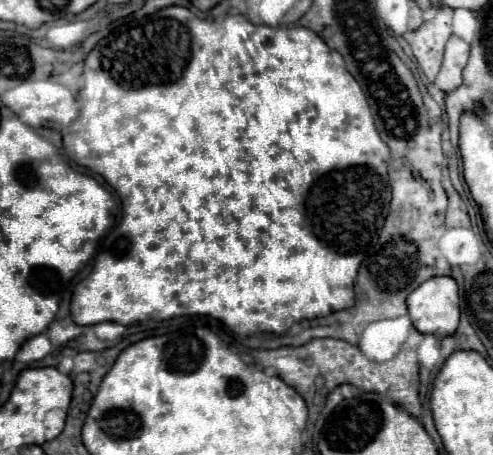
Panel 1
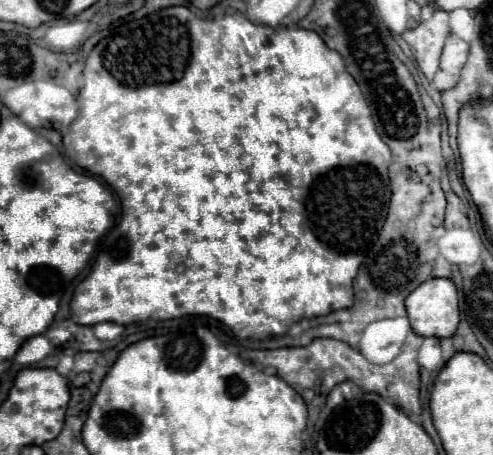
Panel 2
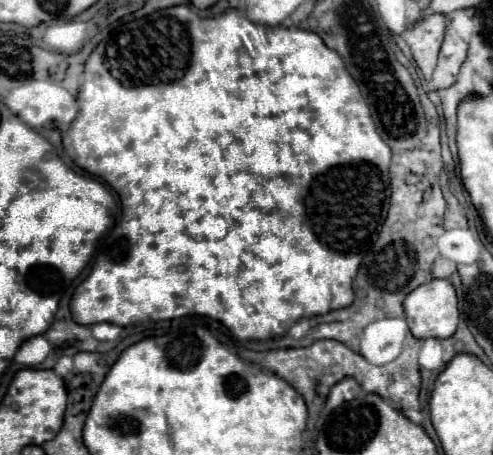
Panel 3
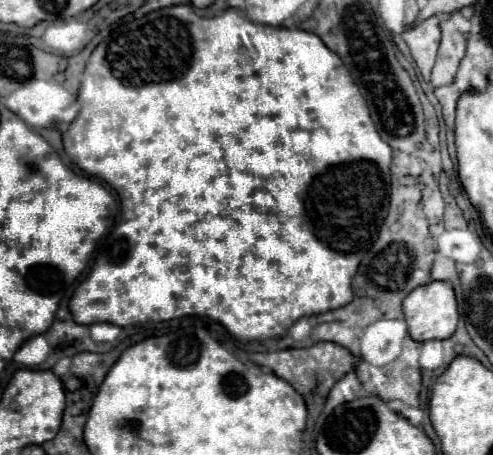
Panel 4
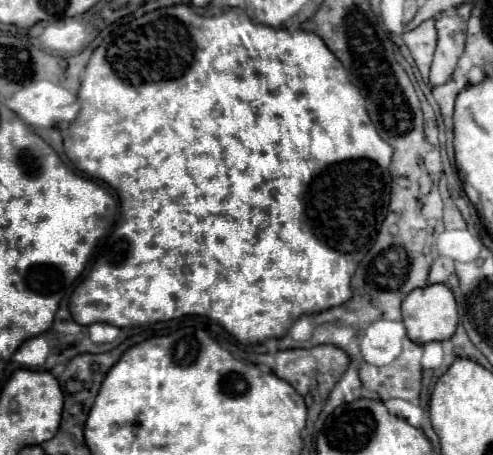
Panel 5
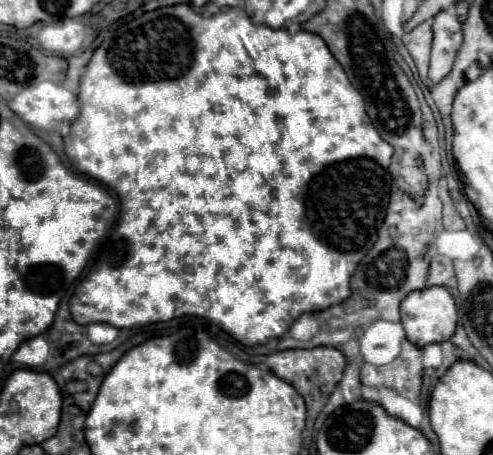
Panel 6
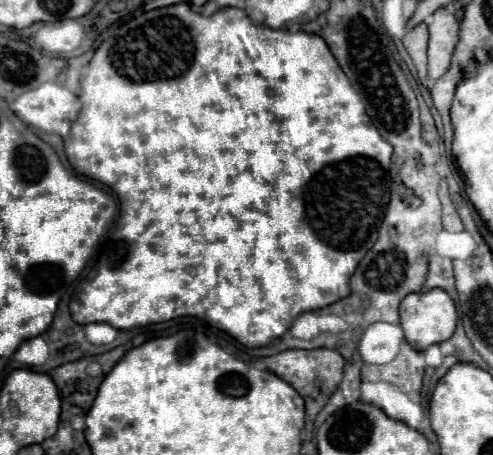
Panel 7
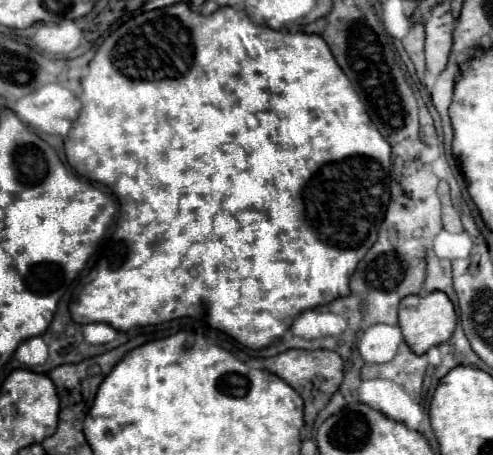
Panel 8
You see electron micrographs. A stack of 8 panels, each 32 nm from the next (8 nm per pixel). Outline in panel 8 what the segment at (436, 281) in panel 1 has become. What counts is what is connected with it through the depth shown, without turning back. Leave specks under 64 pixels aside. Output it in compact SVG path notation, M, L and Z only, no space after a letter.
M430 292L426 296L406 296L398 306L398 326L402 330L404 342L414 354L424 354L428 348L446 342L456 326L456 312L444 292Z

